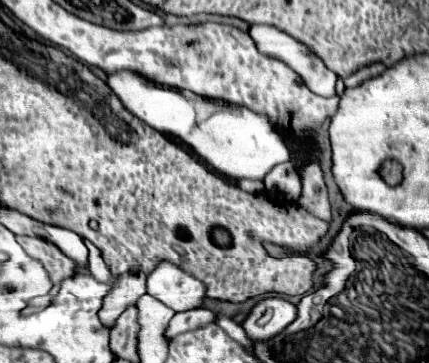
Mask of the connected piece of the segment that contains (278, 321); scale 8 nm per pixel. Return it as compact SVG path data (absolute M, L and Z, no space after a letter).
M274 297L260 301L248 319L242 323L248 337L254 341L270 341L276 335L280 335L286 325L290 325L296 319L296 307L288 301Z

